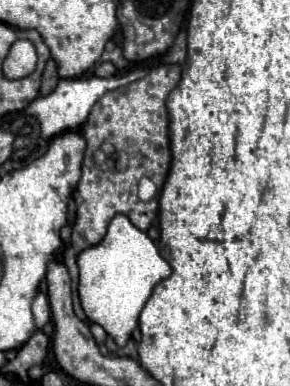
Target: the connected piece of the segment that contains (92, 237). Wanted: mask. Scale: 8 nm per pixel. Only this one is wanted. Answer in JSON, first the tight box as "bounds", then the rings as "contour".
{"bounds":[62,64,180,320],"contour":[[[166,64],[152,68],[144,78],[104,94],[100,102],[92,108],[88,120],[82,124],[80,132],[86,138],[86,154],[82,164],[82,178],[74,190],[74,200],[78,206],[76,224],[72,228],[72,238],[62,252],[64,264],[68,266],[71,287],[74,287],[74,312],[80,320],[86,320],[78,296],[78,266],[76,256],[88,246],[98,244],[110,220],[116,214],[126,214],[134,226],[140,230],[148,230],[150,222],[156,216],[158,200],[140,202],[138,198],[138,182],[142,176],[148,178],[162,188],[168,168],[170,168],[170,144],[168,144],[168,112],[166,98],[180,82],[180,66]]]}

